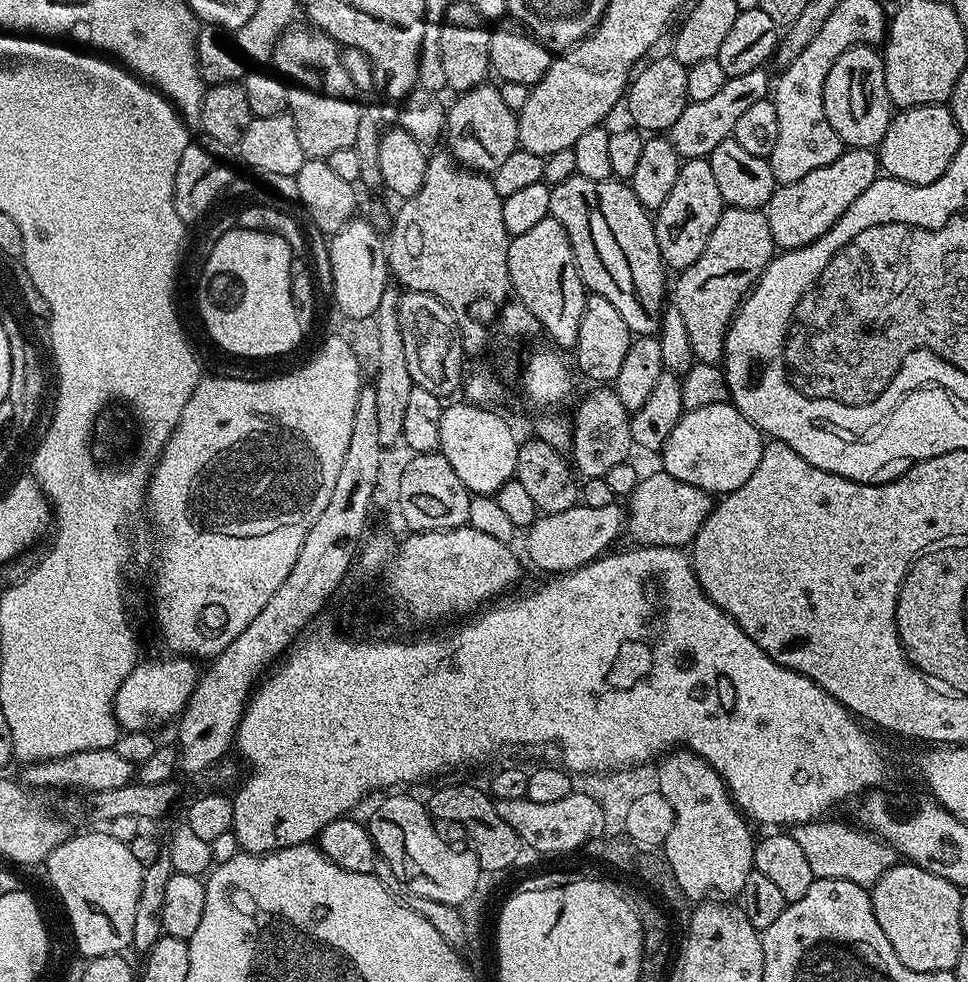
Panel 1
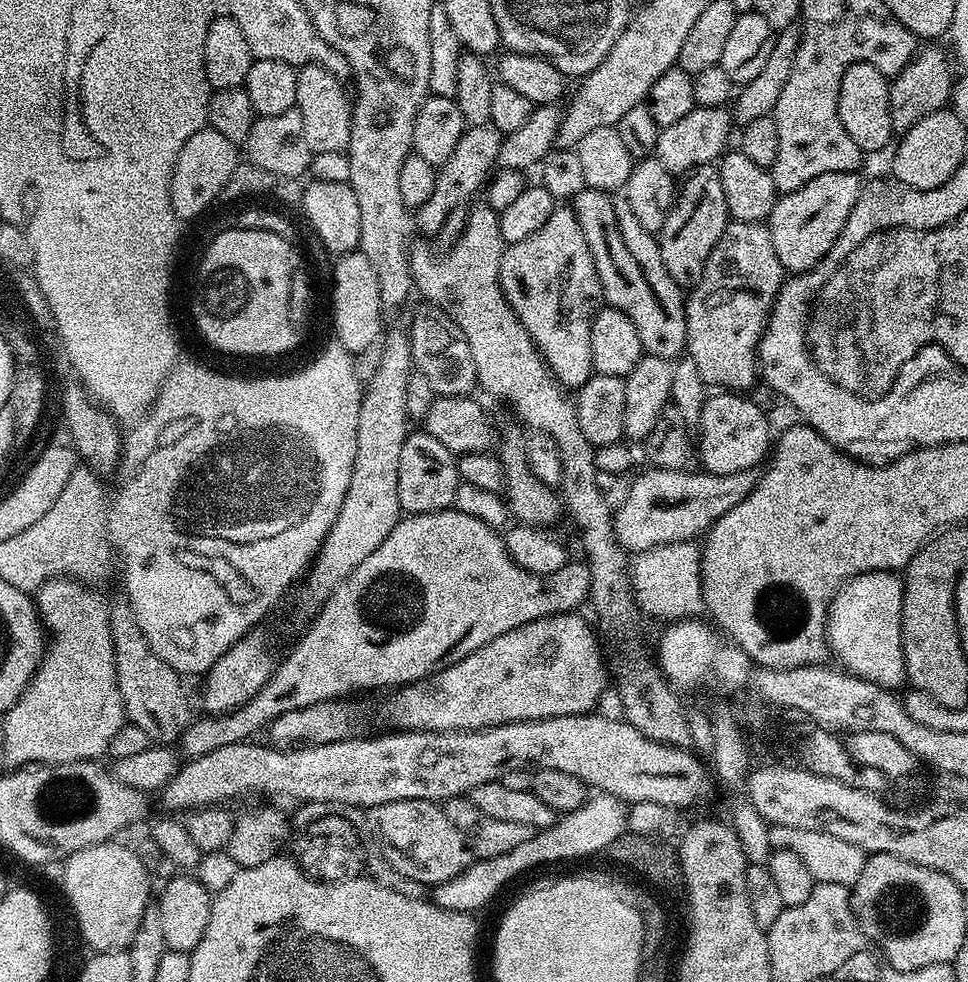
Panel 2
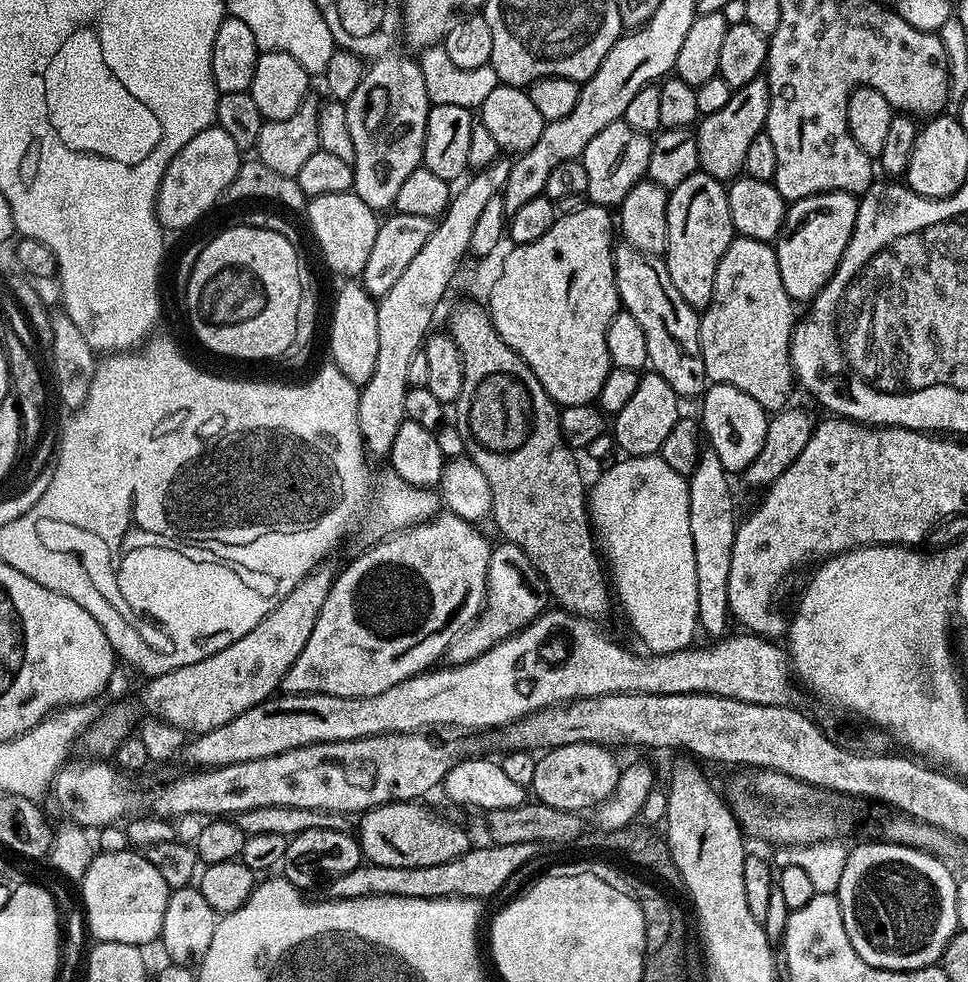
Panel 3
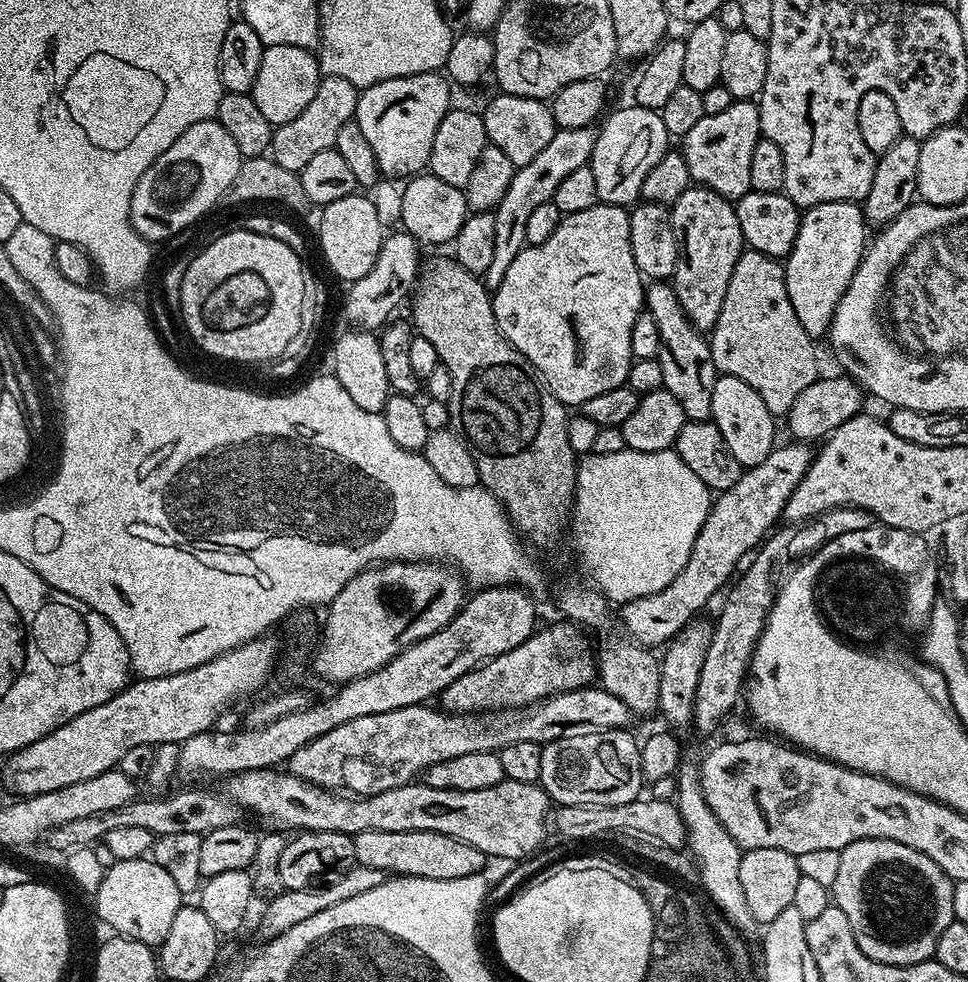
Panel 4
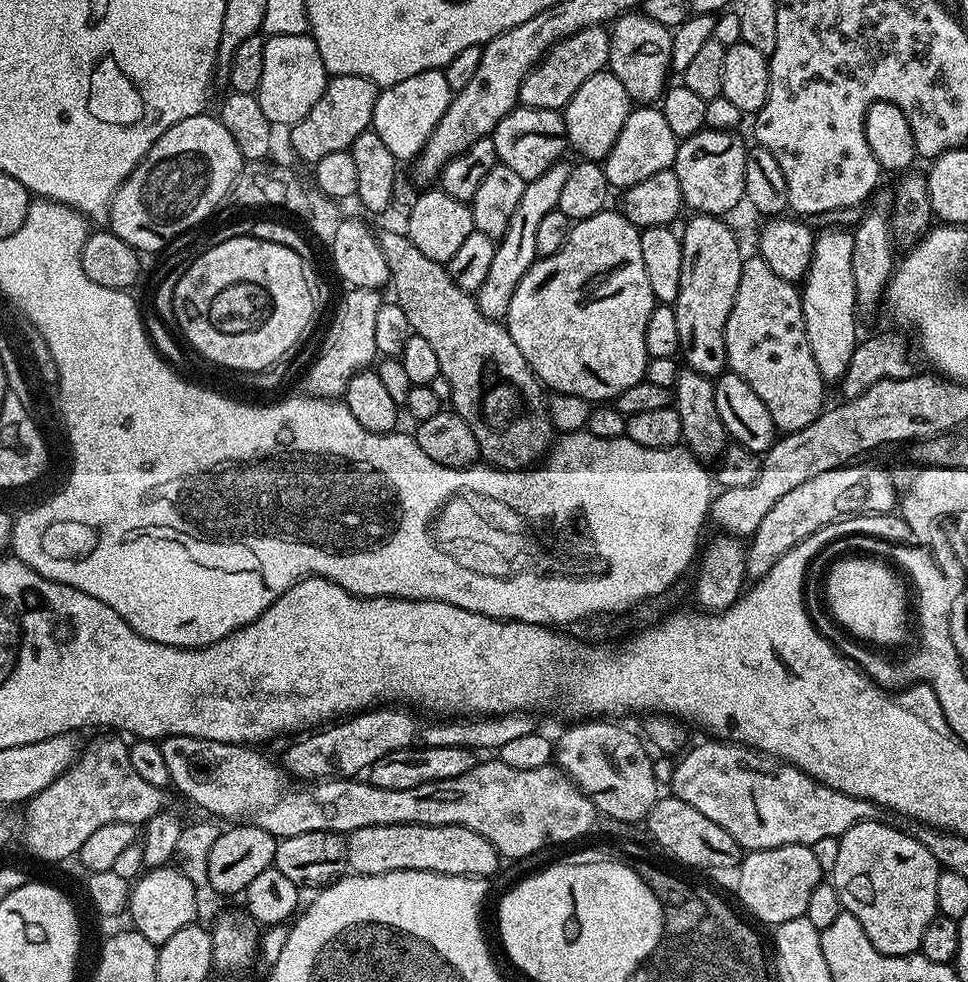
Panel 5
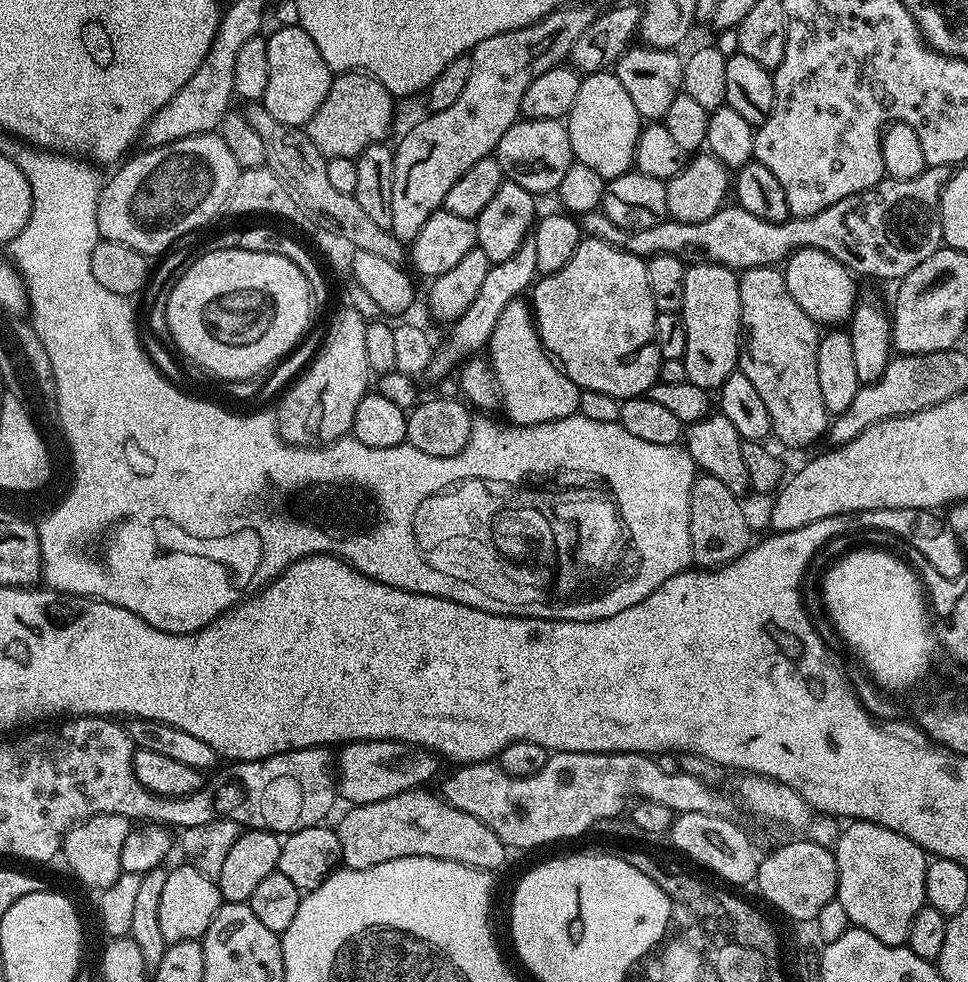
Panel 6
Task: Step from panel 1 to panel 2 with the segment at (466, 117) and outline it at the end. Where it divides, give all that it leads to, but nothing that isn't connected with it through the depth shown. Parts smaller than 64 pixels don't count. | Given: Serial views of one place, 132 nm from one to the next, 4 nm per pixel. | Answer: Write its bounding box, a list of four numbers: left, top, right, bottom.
[414,123,502,238]

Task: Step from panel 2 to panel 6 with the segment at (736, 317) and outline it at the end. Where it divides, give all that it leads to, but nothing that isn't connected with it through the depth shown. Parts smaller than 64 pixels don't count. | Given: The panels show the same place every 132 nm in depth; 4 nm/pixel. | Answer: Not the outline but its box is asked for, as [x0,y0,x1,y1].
[738,267,830,448]

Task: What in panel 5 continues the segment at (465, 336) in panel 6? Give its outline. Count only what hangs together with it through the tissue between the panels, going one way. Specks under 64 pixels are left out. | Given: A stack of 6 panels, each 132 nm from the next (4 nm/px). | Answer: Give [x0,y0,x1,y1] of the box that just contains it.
[474,158,572,321]

